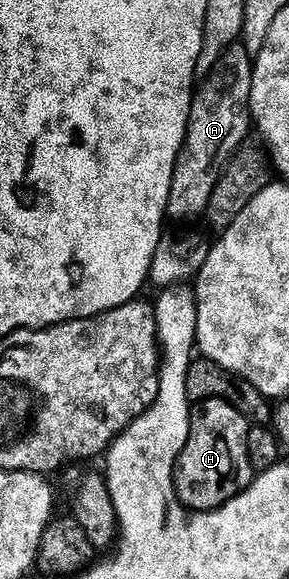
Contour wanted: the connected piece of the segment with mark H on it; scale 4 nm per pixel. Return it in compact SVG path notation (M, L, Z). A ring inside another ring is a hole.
M204 400L192 409L189 430L180 445L181 453L176 453L173 470L173 488L186 508L193 512L214 512L248 490L255 479L247 458L250 427L245 415L225 400Z

